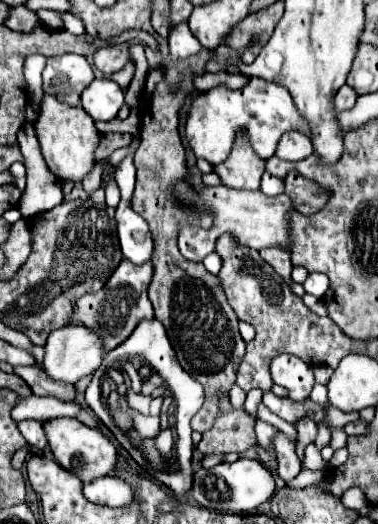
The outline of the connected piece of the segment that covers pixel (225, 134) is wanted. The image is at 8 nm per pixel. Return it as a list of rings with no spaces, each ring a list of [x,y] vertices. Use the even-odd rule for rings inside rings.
[[[251,78],[249,84],[241,90],[229,90],[225,86],[215,86],[213,90],[203,92],[191,104],[185,132],[187,132],[189,146],[193,148],[197,158],[205,158],[213,166],[225,162],[233,148],[235,134],[239,130],[245,130],[249,134],[253,150],[265,160],[275,154],[277,142],[285,132],[295,130],[311,138],[311,126],[295,108],[293,98],[289,96],[289,90],[281,88],[279,84],[261,80],[261,78]]]

